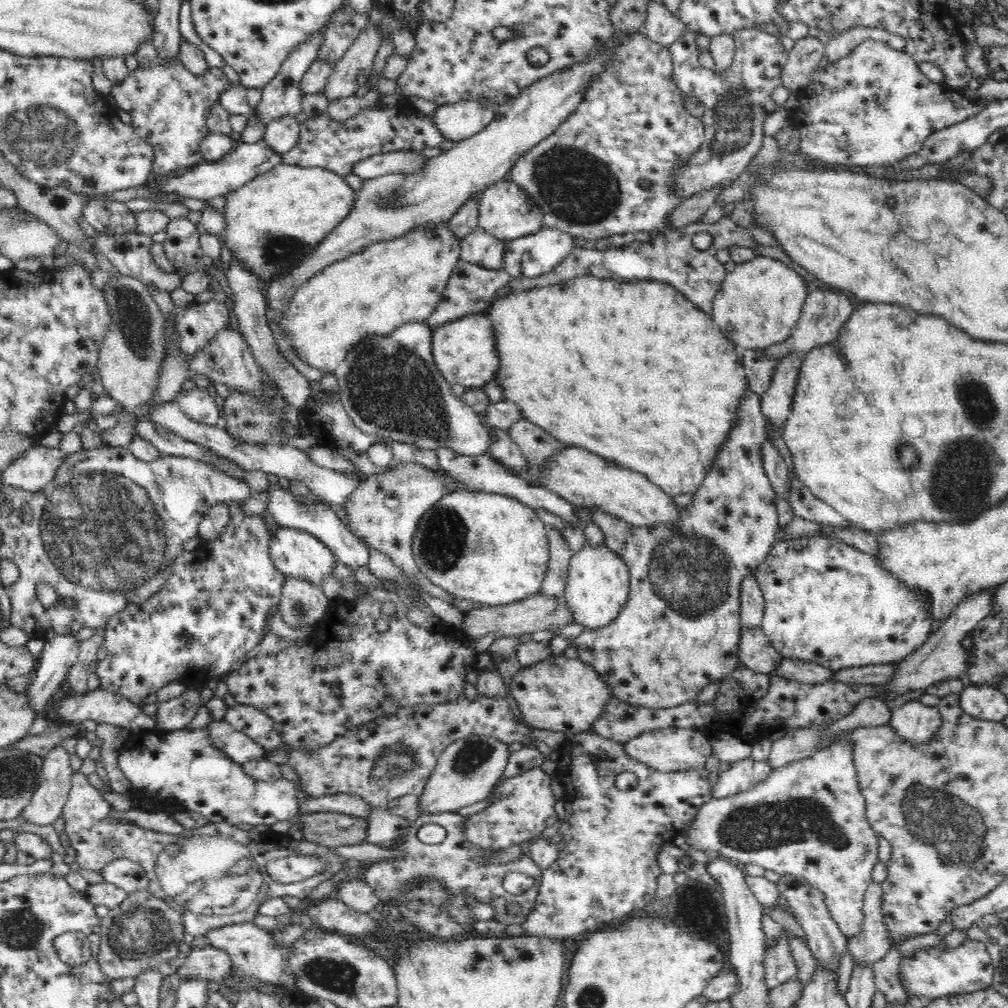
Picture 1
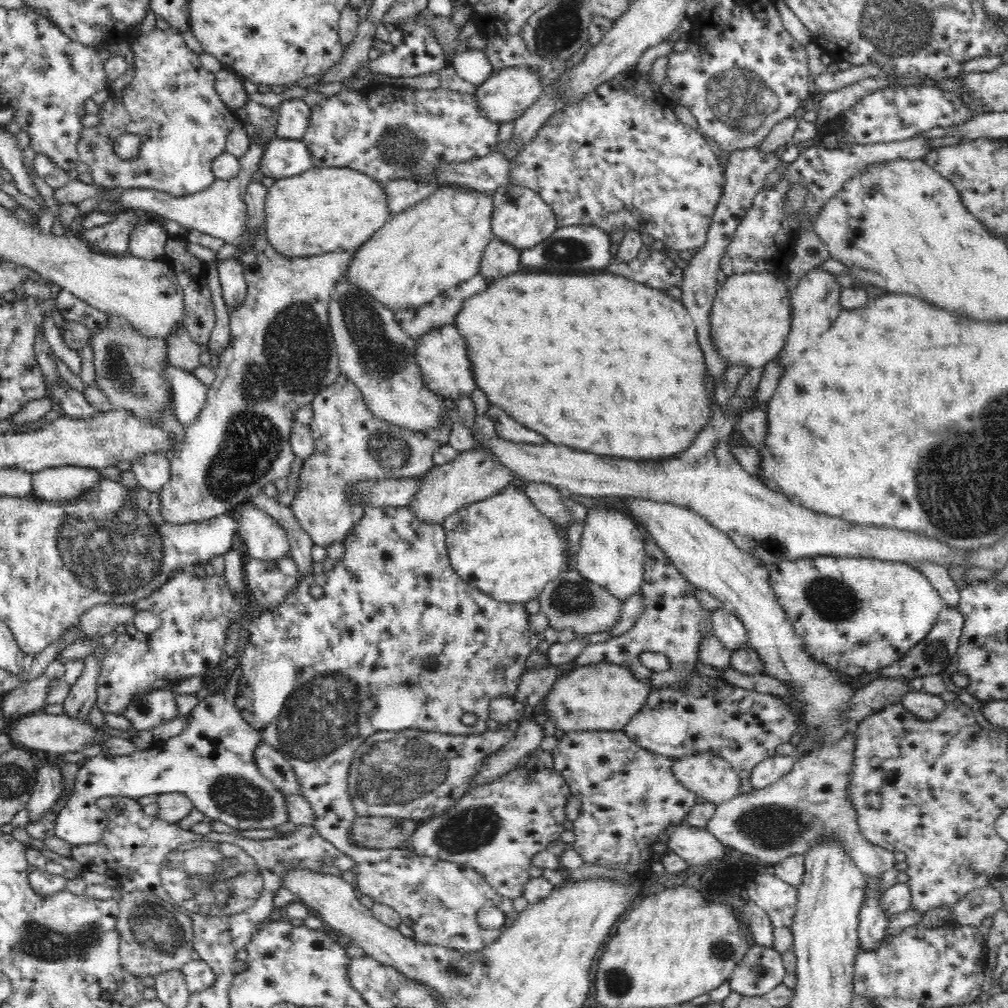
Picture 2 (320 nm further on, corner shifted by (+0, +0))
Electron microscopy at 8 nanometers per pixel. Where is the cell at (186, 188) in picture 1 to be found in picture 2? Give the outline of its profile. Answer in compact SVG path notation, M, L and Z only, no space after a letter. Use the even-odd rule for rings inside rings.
M272 138L260 159L258 170L266 178L296 176L312 167L308 148L301 140Z

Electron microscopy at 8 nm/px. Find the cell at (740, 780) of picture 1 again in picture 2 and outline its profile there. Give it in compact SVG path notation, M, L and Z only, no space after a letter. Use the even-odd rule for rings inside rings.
M776 755L761 760L752 767L749 781L752 788L759 789L771 785L774 781L782 778L791 768L796 759L796 755Z

